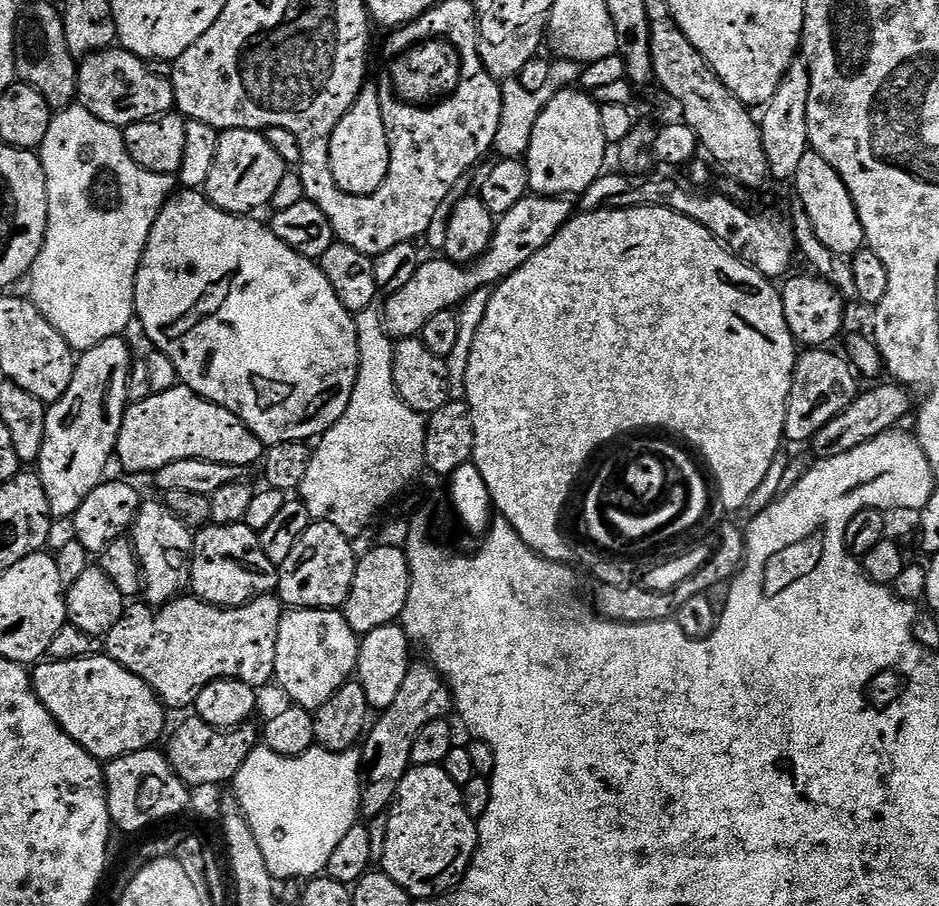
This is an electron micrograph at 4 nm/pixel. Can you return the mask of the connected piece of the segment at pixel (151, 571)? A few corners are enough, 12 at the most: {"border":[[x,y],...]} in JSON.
{"border":[[159,499],[130,529],[149,605],[189,587],[194,539]]}

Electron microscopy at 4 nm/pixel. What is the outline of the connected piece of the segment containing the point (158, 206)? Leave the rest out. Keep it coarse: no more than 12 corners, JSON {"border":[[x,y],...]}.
{"border":[[79,102],[38,155],[30,299],[81,353],[134,324],[175,175]]}

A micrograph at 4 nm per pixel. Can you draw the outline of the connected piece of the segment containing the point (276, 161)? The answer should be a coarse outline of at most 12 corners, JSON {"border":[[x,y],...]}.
{"border":[[220,132],[204,184],[223,212],[267,209],[286,173],[265,133]]}

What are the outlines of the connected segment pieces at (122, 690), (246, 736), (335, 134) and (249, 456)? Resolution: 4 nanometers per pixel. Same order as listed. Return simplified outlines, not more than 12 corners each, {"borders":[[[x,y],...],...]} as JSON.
{"borders":[[[108,655],[40,662],[32,688],[97,761],[151,748],[165,705]],[[191,718],[166,747],[187,787],[223,785],[258,747],[245,722],[217,730]],[[372,82],[334,126],[328,165],[347,196],[390,170],[386,111]],[[183,386],[125,407],[114,456],[155,474],[205,460],[247,470],[266,446]]]}

